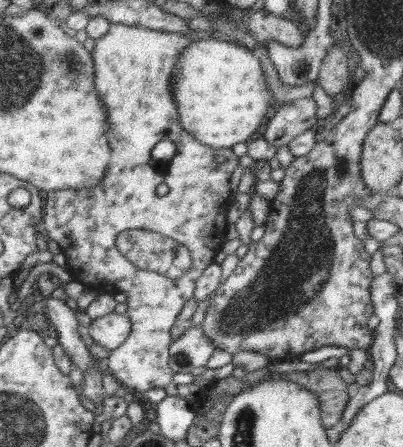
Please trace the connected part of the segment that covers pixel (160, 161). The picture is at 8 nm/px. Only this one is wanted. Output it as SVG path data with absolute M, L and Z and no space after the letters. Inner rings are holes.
M111 23L109 31L95 39L92 51L95 63L96 88L100 100L109 108L109 122L105 136L111 144L111 166L101 180L81 193L49 191L45 200L42 220L51 240L60 246L67 258L67 269L73 280L82 283L87 289L98 293L127 293L127 315L131 319L131 332L109 356L109 372L121 384L133 389L141 396L145 390L167 387L171 384L174 372L169 363L169 348L173 341L171 328L185 303L193 297L195 282L203 270L214 262L216 254L225 242L228 230L228 208L231 200L231 174L239 166L240 158L231 150L217 150L198 142L187 130L181 127L178 105L174 100L172 83L177 60L181 52L195 42L176 32L161 32L139 25ZM130 229L149 230L174 238L188 248L191 254L189 269L177 279L171 279L155 271L139 269L129 262L116 247L119 232Z

